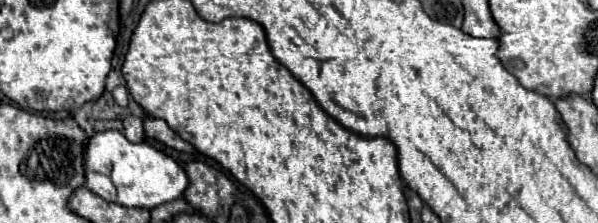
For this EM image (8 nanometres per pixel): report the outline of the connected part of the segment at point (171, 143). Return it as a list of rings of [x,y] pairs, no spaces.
[[[149,117],[149,119],[143,121],[143,125],[145,125],[147,137],[153,137],[153,139],[157,139],[157,141],[161,141],[161,143],[165,143],[167,147],[173,147],[173,149],[177,149],[177,151],[195,153],[195,147],[193,147],[191,143],[183,141],[173,129],[169,129],[169,125],[167,125],[165,121],[161,121],[161,119],[151,119],[151,117]]]

